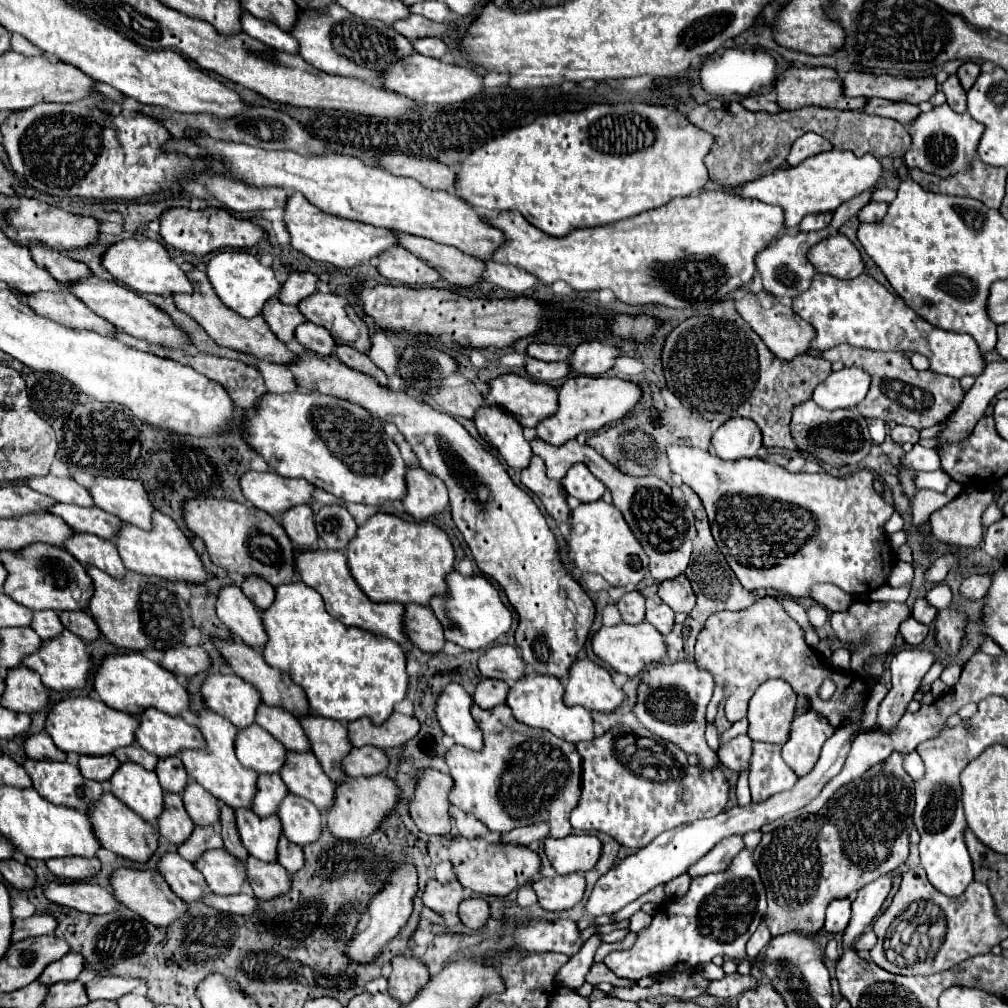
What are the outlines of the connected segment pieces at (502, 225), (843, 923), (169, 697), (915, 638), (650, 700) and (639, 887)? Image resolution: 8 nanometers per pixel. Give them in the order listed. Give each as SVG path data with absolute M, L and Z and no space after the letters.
M704 191L690 197L672 199L668 205L652 211L644 211L632 219L620 223L574 229L564 237L550 237L534 225L530 225L520 211L500 213L496 219L488 219L492 227L498 227L506 235L504 247L492 257L498 263L508 263L526 269L544 283L566 281L576 291L610 289L620 301L630 305L666 305L672 309L698 309L704 311L712 303L726 297L730 291L748 283L756 271L754 257L784 231L784 211L774 205L760 203L758 199L740 199L728 191Z
M834 899L828 905L824 929L828 933L840 933L848 927L848 921L850 921L850 901L848 899Z
M112 653L102 659L94 673L94 691L112 709L124 713L140 713L144 707L156 707L168 715L180 715L180 711L188 709L190 697L186 687L180 685L170 671L164 671L158 663L146 659L142 653Z
M908 617L902 625L900 625L900 635L904 637L904 641L908 643L908 645L920 645L924 639L926 639L926 635L928 635L928 625L924 625L924 623L920 623L920 621L916 621L914 617Z
M678 661L678 663L660 663L644 671L642 681L636 691L634 715L636 719L656 735L680 745L688 755L700 755L702 767L718 765L718 755L712 751L704 739L706 729L706 707L710 703L714 689L714 679L708 671L700 669L696 661Z
M856 721L850 727L836 729L836 733L828 739L828 743L824 743L816 767L806 777L800 777L798 783L790 791L778 793L778 795L774 795L774 797L770 797L762 803L750 803L746 807L732 807L732 809L728 809L728 811L724 811L716 817L700 819L700 821L694 821L694 823L680 825L672 831L660 833L652 843L648 843L644 849L638 849L636 853L628 855L620 865L612 867L606 875L602 875L596 881L588 903L584 905L584 911L588 915L594 915L594 917L612 915L612 913L620 911L622 907L626 907L628 903L632 903L634 899L638 899L640 895L648 893L652 887L656 887L660 883L668 883L674 877L686 873L688 867L692 867L700 857L704 857L726 835L746 835L748 831L760 829L764 823L780 819L782 815L808 805L822 791L822 787L832 777L836 777L840 773L840 767L844 765L844 759L848 755L848 747L854 741L854 729L858 729L858 723L860 721Z

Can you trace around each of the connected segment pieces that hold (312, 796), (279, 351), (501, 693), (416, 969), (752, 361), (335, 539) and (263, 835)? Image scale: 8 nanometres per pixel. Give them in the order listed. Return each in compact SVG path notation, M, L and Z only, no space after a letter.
M286 751L286 763L280 769L280 777L288 791L312 801L322 813L332 805L336 785L328 779L328 775L324 775L318 759L310 751Z
M194 269L194 271L188 273L188 279L192 279L194 293L192 295L174 295L174 301L176 301L178 309L188 313L192 319L196 319L202 325L202 329L218 345L240 351L240 353L246 353L246 355L254 355L254 357L258 357L262 361L276 363L276 365L288 365L288 363L294 363L298 359L282 341L278 341L278 337L272 331L268 333L270 327L266 325L264 317L258 315L256 319L244 319L244 317L236 315L236 311L224 307L224 303L220 303L220 299L216 299L216 293L212 291L212 283L208 283L206 273Z
M482 679L476 685L476 691L472 693L472 699L476 705L488 709L488 707L496 707L496 703L504 703L508 695L508 685L500 679Z
M396 955L392 959L392 973L388 977L388 995L406 1005L416 997L416 991L428 983L428 979L430 973L422 959L414 955Z
M694 315L674 327L662 345L662 369L666 387L682 405L716 425L732 417L752 419L762 431L764 447L796 451L790 437L792 409L812 399L816 385L830 373L830 363L812 355L782 361L748 327L714 317Z
M324 505L314 517L318 537L322 539L322 545L334 551L344 551L348 545L348 539L352 539L352 533L356 533L356 521L342 505Z
M234 809L234 815L244 849L260 861L276 861L276 839L282 833L276 815L258 817L252 809Z

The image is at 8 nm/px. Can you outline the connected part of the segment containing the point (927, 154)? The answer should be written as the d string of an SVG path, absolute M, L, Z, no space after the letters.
M948 103L940 107L932 107L930 111L920 113L912 125L908 127L912 143L908 151L904 153L904 161L910 169L918 167L922 171L934 173L938 177L950 177L954 173L966 171L970 167L970 161L976 155L976 147L980 141L980 135L984 133L984 125L974 121L968 113L956 113L948 107Z

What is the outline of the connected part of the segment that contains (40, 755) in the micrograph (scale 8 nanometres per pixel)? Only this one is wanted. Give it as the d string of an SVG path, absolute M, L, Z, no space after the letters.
M46 733L28 735L24 739L24 751L30 759L66 759L66 753L60 751Z

